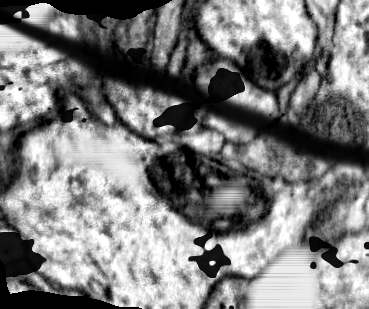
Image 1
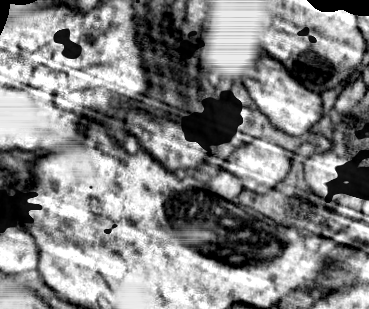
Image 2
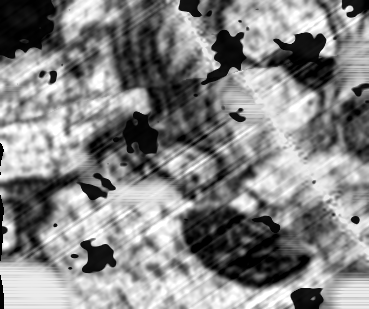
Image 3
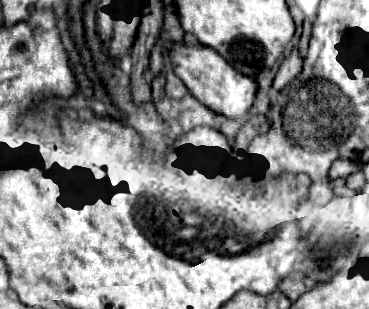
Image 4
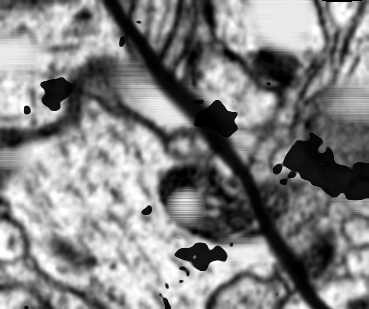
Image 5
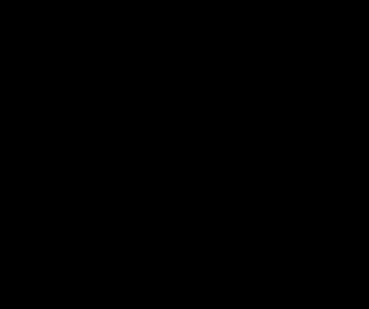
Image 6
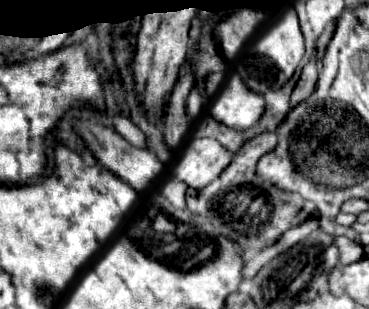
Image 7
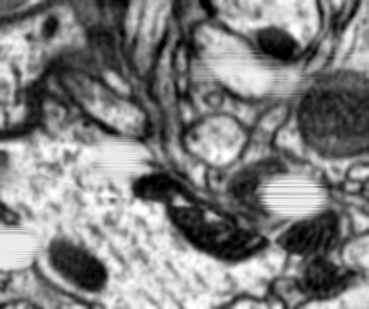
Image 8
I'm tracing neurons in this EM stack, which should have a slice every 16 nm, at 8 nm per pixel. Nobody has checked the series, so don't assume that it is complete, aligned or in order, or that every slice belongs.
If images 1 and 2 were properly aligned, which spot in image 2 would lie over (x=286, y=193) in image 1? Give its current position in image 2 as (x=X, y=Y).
(x=300, y=243)

